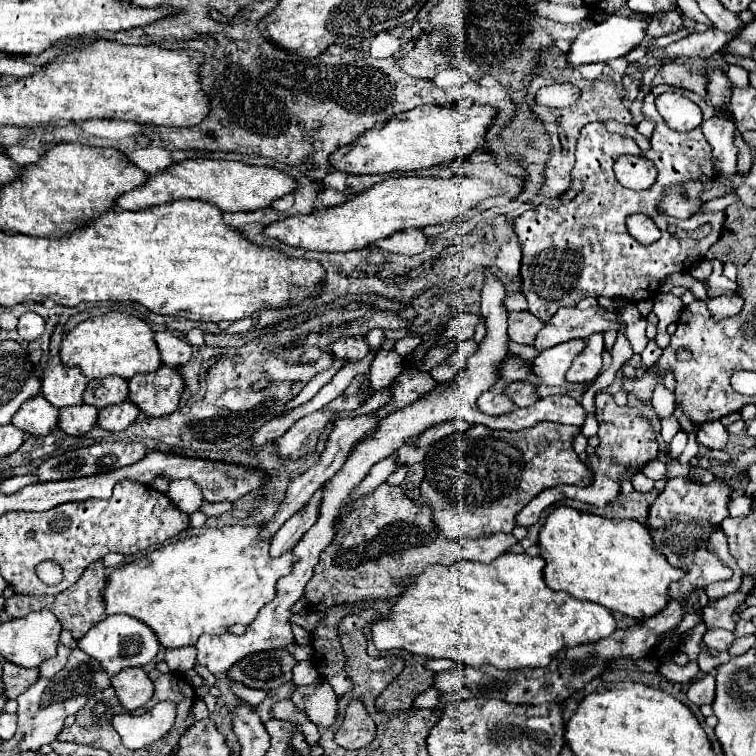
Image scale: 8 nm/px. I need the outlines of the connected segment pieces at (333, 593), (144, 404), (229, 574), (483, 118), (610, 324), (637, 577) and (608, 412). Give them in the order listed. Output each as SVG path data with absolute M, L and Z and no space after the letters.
M383 483L371 495L359 499L343 517L341 529L331 547L321 553L315 575L305 587L305 597L309 597L309 607L317 611L325 611L331 605L341 603L395 599L405 591L405 579L415 579L431 563L453 565L461 559L493 561L515 543L519 541L509 533L447 541L437 533L427 505L417 505L403 495L401 487Z
M161 365L157 371L139 373L129 381L129 399L149 417L161 417L177 409L183 389L181 373Z
M237 523L237 525L225 525L225 527L221 527L221 529L219 529L219 527L207 527L207 529L201 531L199 535L185 537L185 539L173 541L173 543L169 543L169 545L163 545L163 547L159 547L159 549L147 553L147 555L141 555L141 557L137 557L135 561L131 561L131 563L127 563L127 565L115 569L115 571L109 575L109 581L107 581L107 585L105 585L107 615L113 615L113 613L133 615L135 619L143 621L145 625L149 625L149 627L155 631L155 635L159 637L159 643L161 643L163 647L171 647L171 649L173 649L173 647L183 647L183 645L195 645L195 641L197 641L199 635L203 635L203 633L221 635L221 633L227 631L227 627L231 627L231 625L235 625L235 623L249 625L249 623L257 617L259 609L261 609L263 605L271 603L271 599L275 599L275 585L277 585L277 581L279 581L281 577L289 575L291 567L295 565L295 555L293 555L293 551L287 551L287 555L281 555L281 557L277 557L277 559L271 559L271 555L269 555L271 541L269 541L269 539L263 539L263 537L259 535L259 529L263 529L263 525L265 525L265 523L261 523L261 525L239 525L239 523Z
M487 105L415 107L411 111L395 115L381 129L367 129L359 141L337 149L329 157L329 163L333 165L335 171L353 173L353 175L409 173L417 169L427 169L439 163L467 157L475 149L483 147L483 135L493 117L495 117L495 111Z
M561 307L551 321L539 331L535 339L535 347L539 351L555 347L563 341L571 339L585 339L593 333L605 333L609 329L617 329L617 317L613 311L605 307L589 307L589 309L577 309L577 307Z
M557 507L547 517L547 523L539 533L539 547L541 557L547 563L543 577L551 589L565 591L575 599L599 603L609 611L617 611L633 619L653 617L663 611L663 607L667 607L671 601L669 585L683 577L683 569L671 567L671 563L667 563L667 557L659 555L659 551L653 549L651 531L647 531L647 525L635 519L605 519L577 511L573 507Z
M597 393L595 397L595 417L599 421L599 447L587 457L589 469L595 473L593 483L587 487L587 503L595 507L605 507L621 493L621 481L629 477L631 469L645 465L657 457L657 439L645 417L633 415L629 407L615 405L609 393Z

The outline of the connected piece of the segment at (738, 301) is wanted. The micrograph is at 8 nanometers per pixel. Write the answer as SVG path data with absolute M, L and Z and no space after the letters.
M719 295L719 297L707 297L705 305L707 305L711 317L719 323L723 319L737 315L743 307L743 299L739 295Z

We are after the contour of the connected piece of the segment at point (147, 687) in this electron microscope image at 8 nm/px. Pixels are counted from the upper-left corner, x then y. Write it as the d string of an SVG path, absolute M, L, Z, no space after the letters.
M141 667L119 671L117 675L111 677L111 685L125 711L143 707L153 695L153 683Z

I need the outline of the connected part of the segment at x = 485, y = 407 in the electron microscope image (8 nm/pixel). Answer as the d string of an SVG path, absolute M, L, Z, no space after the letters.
M485 391L479 401L477 401L479 409L487 415L503 415L507 411L515 411L515 403L511 403L511 397L505 395L503 391Z

